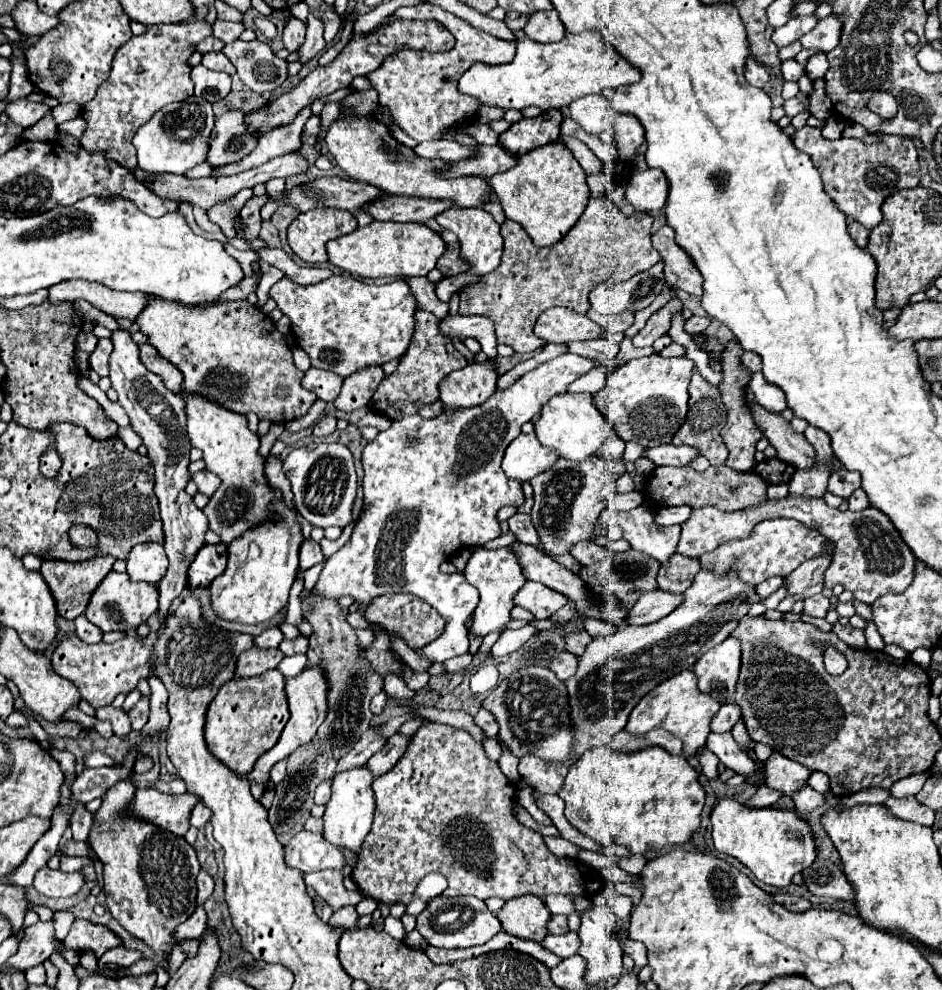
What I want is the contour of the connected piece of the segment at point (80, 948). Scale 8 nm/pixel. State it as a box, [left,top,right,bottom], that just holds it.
[63,919,121,959]

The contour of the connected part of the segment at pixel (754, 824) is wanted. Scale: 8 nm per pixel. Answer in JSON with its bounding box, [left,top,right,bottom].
[711,799,817,887]

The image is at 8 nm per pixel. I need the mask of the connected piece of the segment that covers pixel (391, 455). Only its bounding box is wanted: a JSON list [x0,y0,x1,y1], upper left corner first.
[317,353,593,663]

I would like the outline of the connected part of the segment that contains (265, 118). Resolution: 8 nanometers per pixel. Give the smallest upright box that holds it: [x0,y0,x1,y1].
[245,21,453,135]

